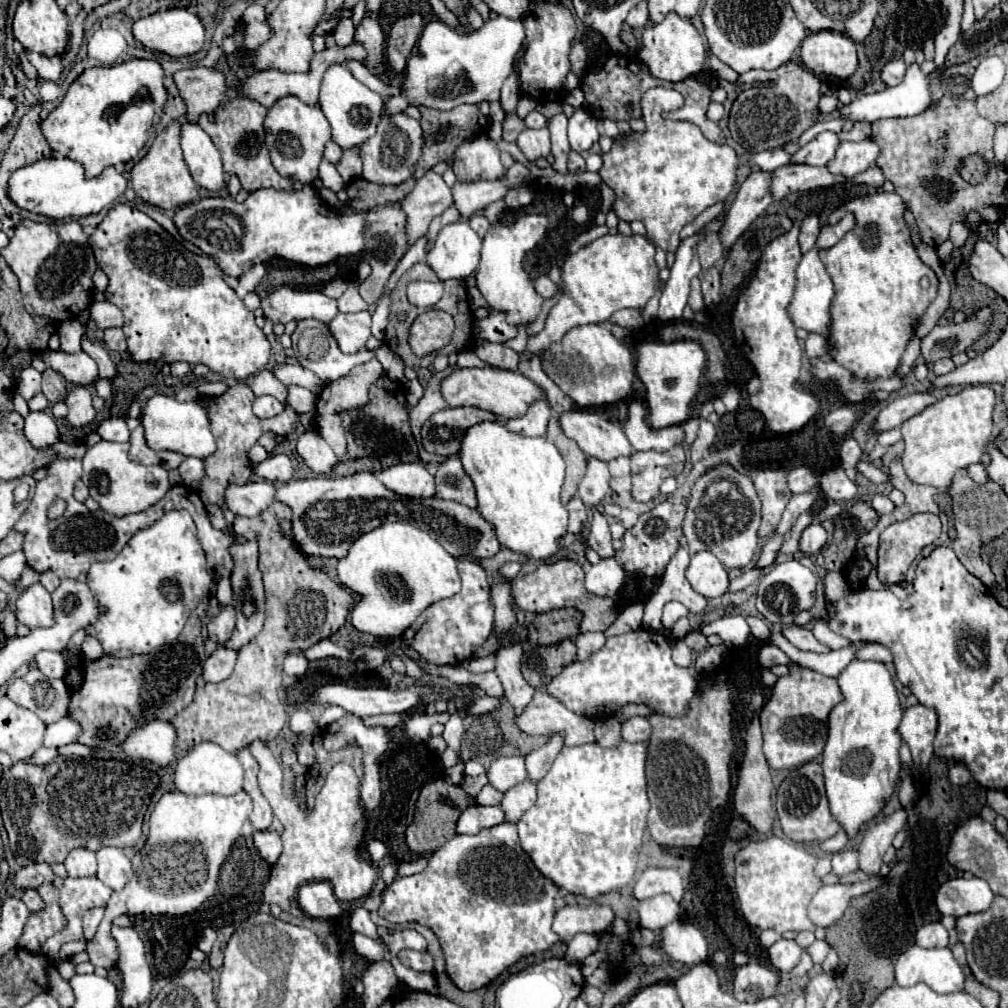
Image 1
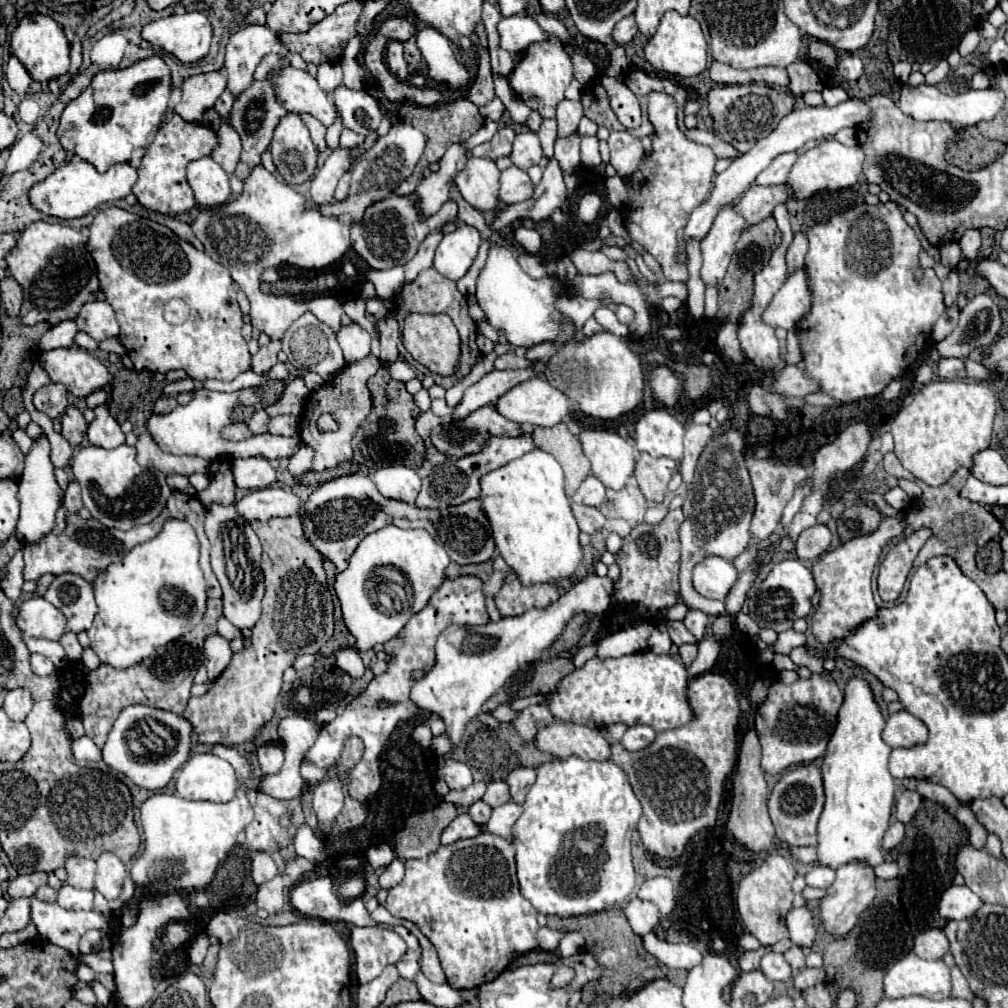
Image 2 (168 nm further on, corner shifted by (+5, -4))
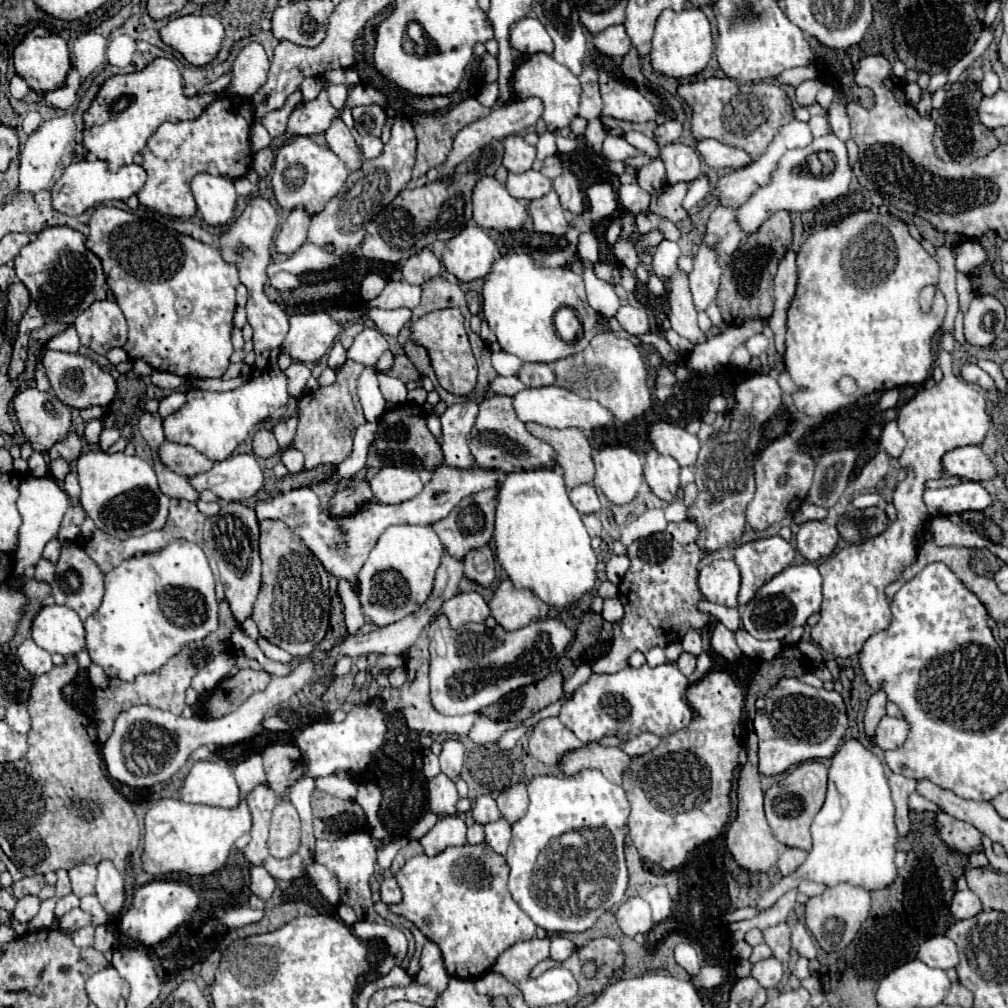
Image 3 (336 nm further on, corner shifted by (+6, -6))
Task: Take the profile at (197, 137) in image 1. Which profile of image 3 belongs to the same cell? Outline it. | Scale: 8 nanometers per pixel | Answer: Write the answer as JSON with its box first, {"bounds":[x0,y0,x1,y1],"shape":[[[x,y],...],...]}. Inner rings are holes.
{"bounds":[191,173,237,225],"shape":[[[197,173],[191,181],[191,191],[197,201],[197,209],[207,223],[225,225],[233,219],[237,193],[231,177]]]}

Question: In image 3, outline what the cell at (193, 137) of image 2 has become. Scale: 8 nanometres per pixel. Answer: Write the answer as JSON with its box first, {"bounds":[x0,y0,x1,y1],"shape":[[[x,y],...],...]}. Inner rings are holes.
{"bounds":[137,99,251,217],"shape":[[[215,99],[199,119],[163,123],[147,141],[141,167],[147,171],[147,183],[137,193],[139,203],[171,217],[193,217],[195,199],[189,181],[195,173],[221,173],[233,179],[243,177],[251,167],[249,131],[251,131],[251,103],[249,99]]]}

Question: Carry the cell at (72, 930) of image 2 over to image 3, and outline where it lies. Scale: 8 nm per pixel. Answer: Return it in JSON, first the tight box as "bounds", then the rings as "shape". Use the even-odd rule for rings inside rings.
{"bounds":[57,909,91,935],"shape":[[[71,909],[69,913],[61,915],[57,921],[59,921],[59,929],[61,929],[63,935],[73,935],[73,933],[77,933],[81,927],[91,925],[91,915],[87,915],[87,913],[81,911],[81,909]]]}

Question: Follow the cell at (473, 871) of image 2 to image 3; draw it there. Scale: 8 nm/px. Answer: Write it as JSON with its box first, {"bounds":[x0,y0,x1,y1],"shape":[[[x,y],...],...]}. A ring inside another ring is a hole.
{"bounds":[391,843,535,979],"shape":[[[487,843],[447,847],[435,857],[415,855],[395,877],[403,899],[391,907],[391,913],[409,919],[441,949],[445,969],[455,979],[479,979],[495,965],[503,951],[517,941],[535,937],[535,923],[527,919],[507,889],[507,859]]]}

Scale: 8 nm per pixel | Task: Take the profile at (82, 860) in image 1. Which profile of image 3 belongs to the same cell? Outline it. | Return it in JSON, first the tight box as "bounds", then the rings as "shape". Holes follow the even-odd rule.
{"bounds":[69,863,97,891],"shape":[[[81,863],[69,869],[71,887],[75,887],[75,891],[93,891],[95,877],[97,877],[97,869],[93,865]]]}

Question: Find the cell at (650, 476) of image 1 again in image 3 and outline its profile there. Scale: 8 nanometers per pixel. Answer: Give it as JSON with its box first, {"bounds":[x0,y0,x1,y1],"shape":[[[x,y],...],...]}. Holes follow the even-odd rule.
{"bounds":[643,449,679,503],"shape":[[[651,449],[645,457],[645,469],[643,469],[645,481],[649,489],[663,501],[671,503],[679,489],[679,465],[675,459],[659,455],[655,449]]]}

